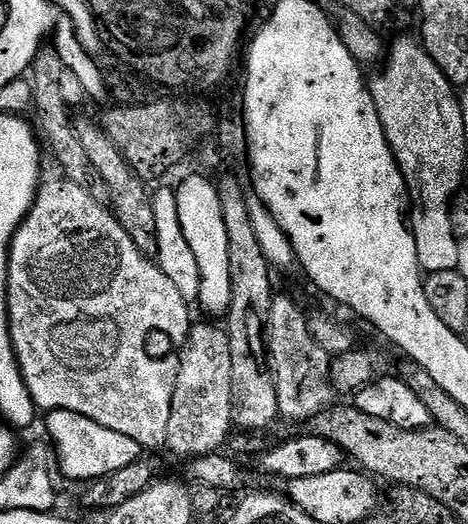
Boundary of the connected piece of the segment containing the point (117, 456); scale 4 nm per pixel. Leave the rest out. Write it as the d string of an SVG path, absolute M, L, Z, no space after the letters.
M56 409L49 411L45 418L46 430L49 434L47 437L53 442L62 475L72 480L92 482L143 457L144 449L136 440L115 432L114 429L106 428L97 421L82 416L81 413L70 412L68 409Z

